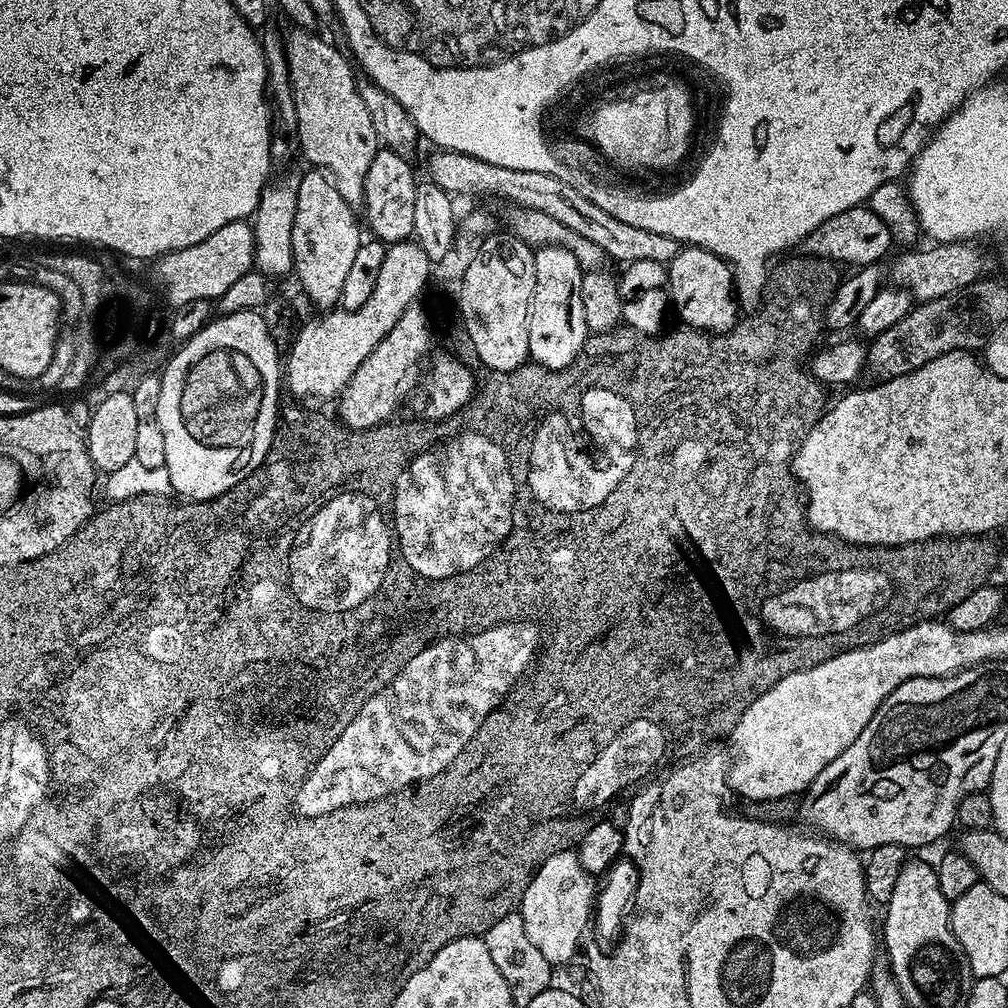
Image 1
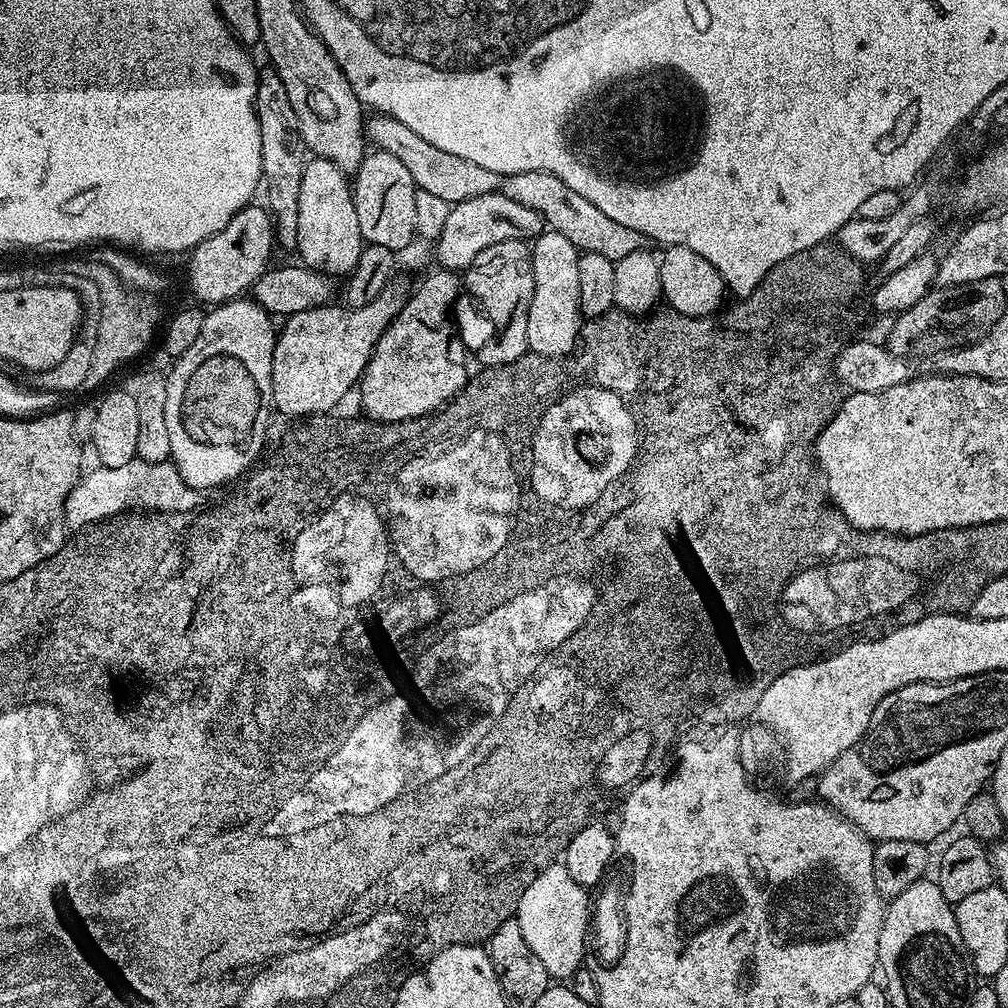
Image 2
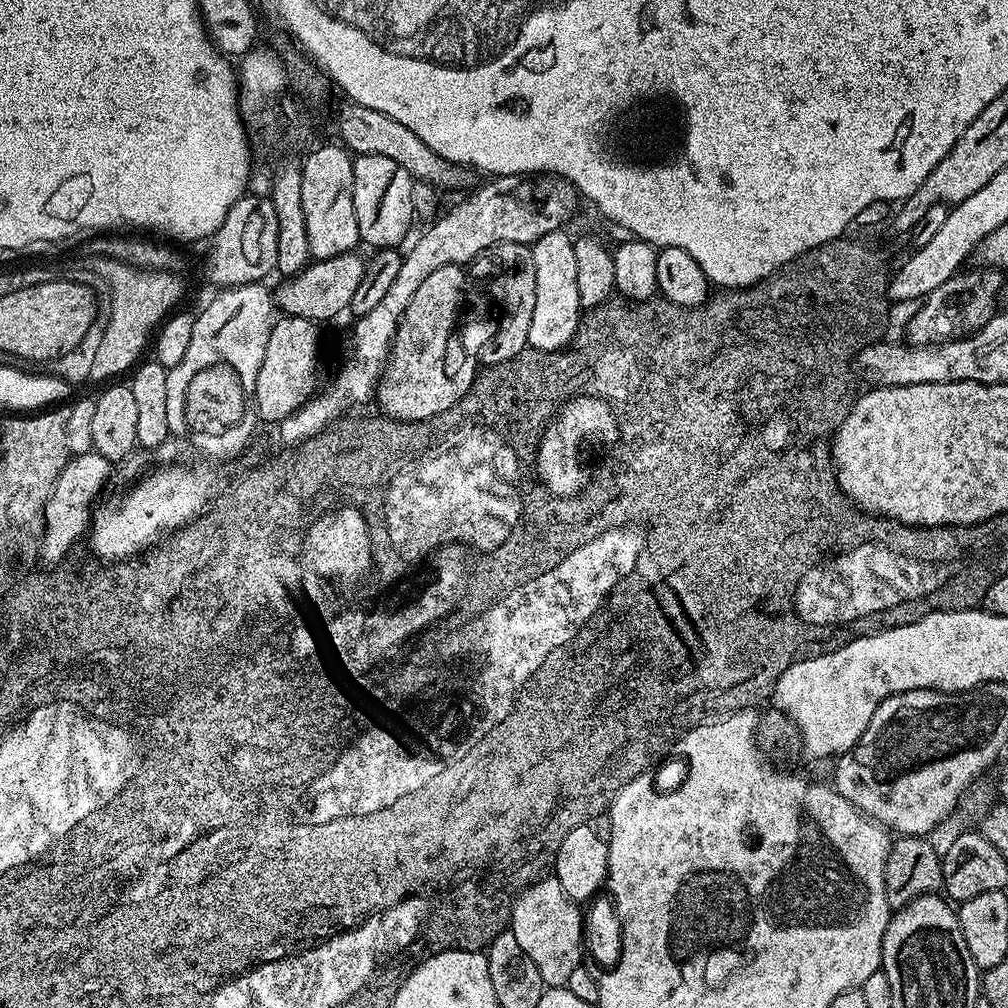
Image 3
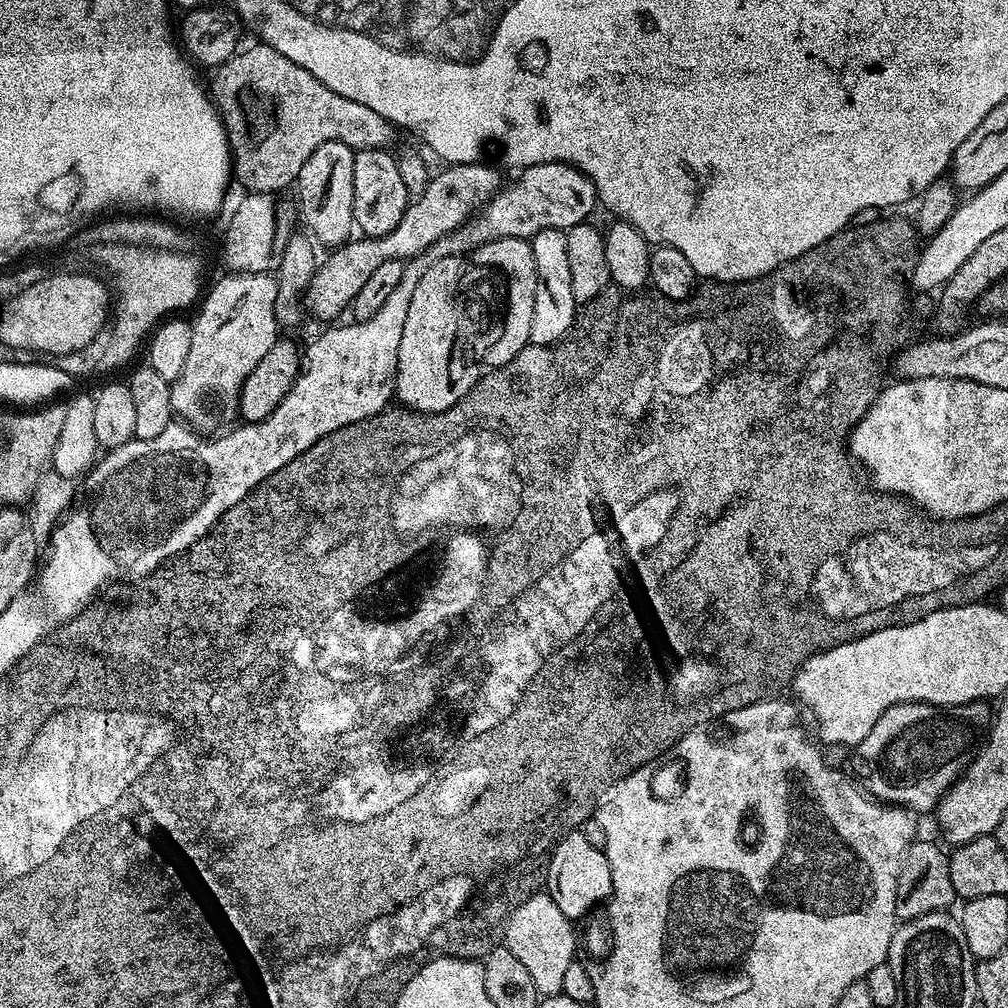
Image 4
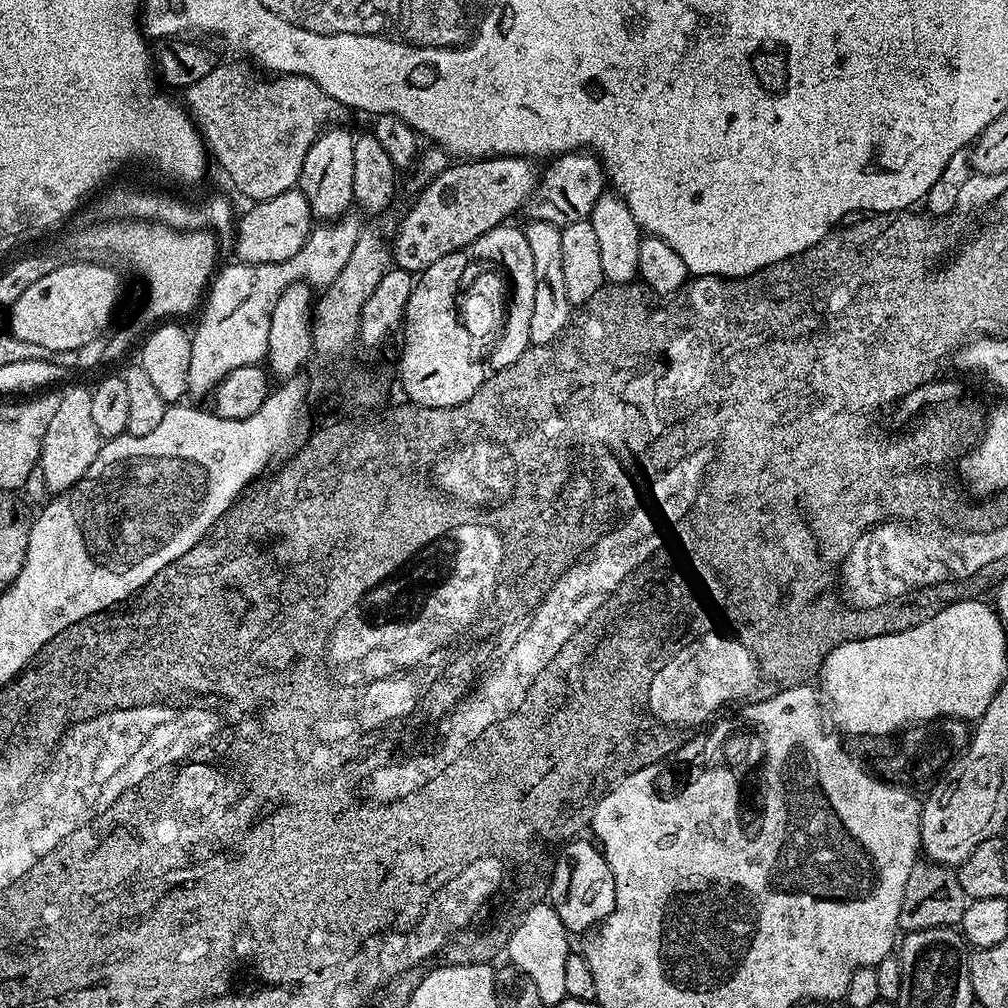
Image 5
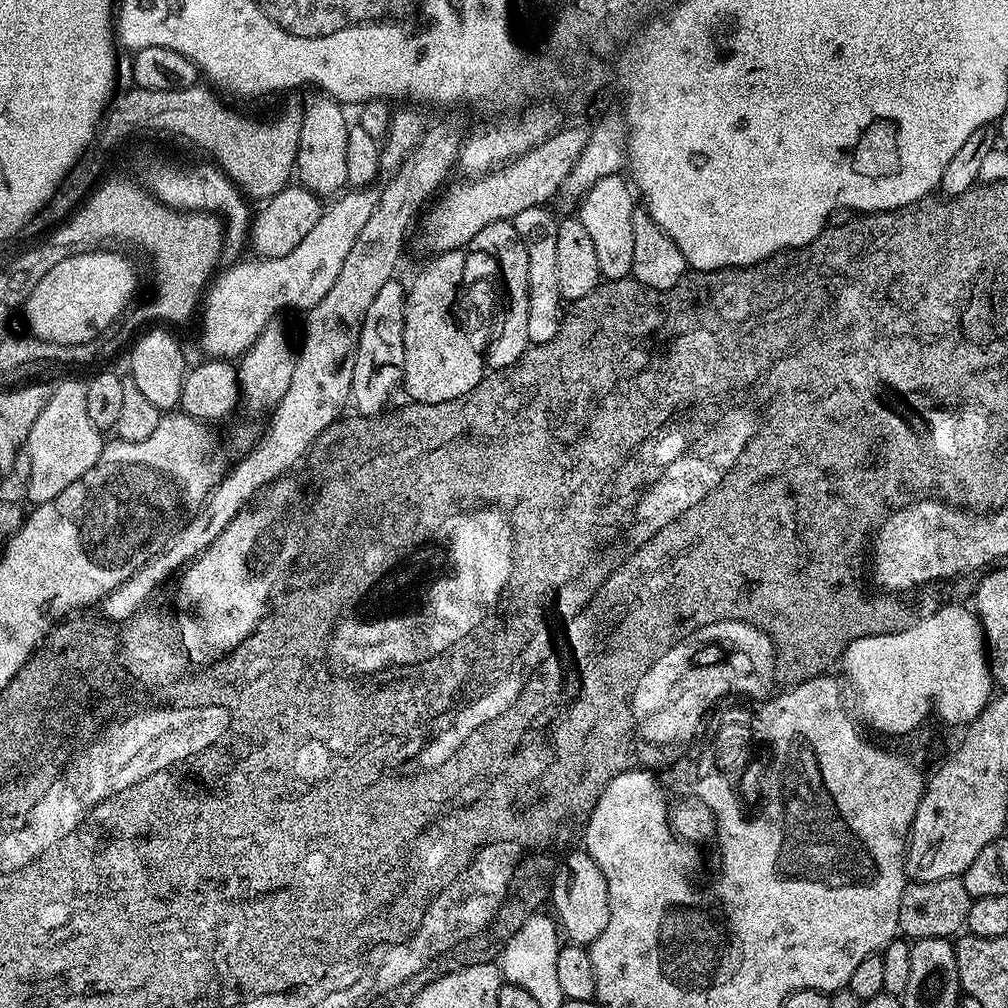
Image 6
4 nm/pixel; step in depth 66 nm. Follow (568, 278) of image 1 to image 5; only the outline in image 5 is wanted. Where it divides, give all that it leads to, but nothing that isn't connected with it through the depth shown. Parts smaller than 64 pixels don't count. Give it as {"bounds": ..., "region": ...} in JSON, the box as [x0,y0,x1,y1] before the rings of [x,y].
{"bounds":[523,220,574,344],"region":[[[528,220],[523,225],[530,255],[534,258],[534,314],[530,317],[530,341],[532,344],[548,344],[564,333],[573,315],[574,305],[566,298],[566,281],[562,274],[561,225]]]}

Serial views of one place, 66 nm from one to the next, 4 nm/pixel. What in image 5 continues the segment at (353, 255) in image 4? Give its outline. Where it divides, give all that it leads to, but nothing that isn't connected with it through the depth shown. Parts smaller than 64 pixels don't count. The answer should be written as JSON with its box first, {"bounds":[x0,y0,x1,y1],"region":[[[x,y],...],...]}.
{"bounds":[392,157,538,274],"region":[[[481,157],[450,164],[442,174],[425,185],[410,210],[405,214],[398,234],[392,238],[392,261],[397,268],[419,274],[433,265],[442,255],[461,251],[494,226],[505,223],[519,207],[527,203],[535,192],[538,168],[527,157]]]}

